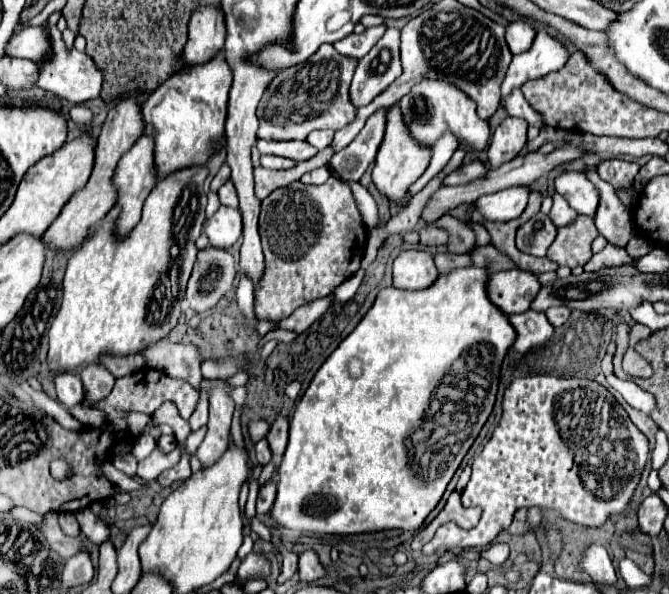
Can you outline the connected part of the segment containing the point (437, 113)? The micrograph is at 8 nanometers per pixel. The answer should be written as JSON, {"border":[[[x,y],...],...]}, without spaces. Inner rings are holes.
{"border":[[[423,79],[399,103],[405,115],[405,123],[413,131],[413,137],[421,139],[421,143],[433,145],[443,135],[443,131],[455,133],[463,145],[473,149],[483,149],[489,141],[489,123],[475,113],[475,101],[447,81]]]}

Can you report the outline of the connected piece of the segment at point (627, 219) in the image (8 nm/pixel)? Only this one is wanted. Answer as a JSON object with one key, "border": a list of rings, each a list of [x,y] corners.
{"border":[[[595,169],[587,171],[587,177],[593,179],[601,191],[601,203],[595,215],[599,235],[603,235],[611,245],[627,245],[627,241],[635,235],[633,211],[619,201],[613,187],[601,183],[601,177],[595,173]]]}

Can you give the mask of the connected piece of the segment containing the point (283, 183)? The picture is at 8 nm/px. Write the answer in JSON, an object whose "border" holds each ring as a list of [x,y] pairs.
{"border":[[[325,149],[325,151],[319,151],[313,159],[305,161],[305,163],[297,163],[293,169],[285,169],[285,171],[269,171],[265,167],[255,167],[253,169],[253,177],[255,177],[255,195],[263,201],[269,193],[273,193],[275,189],[279,187],[287,187],[291,185],[293,181],[301,179],[303,173],[307,171],[313,171],[317,167],[323,167],[331,157],[333,157],[333,149]]]}

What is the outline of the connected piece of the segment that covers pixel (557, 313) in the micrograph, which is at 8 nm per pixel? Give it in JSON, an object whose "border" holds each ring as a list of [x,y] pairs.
{"border":[[[553,307],[553,309],[549,309],[545,315],[547,315],[547,319],[549,319],[549,323],[551,323],[553,327],[561,327],[561,325],[569,319],[571,311],[569,311],[569,307]]]}

